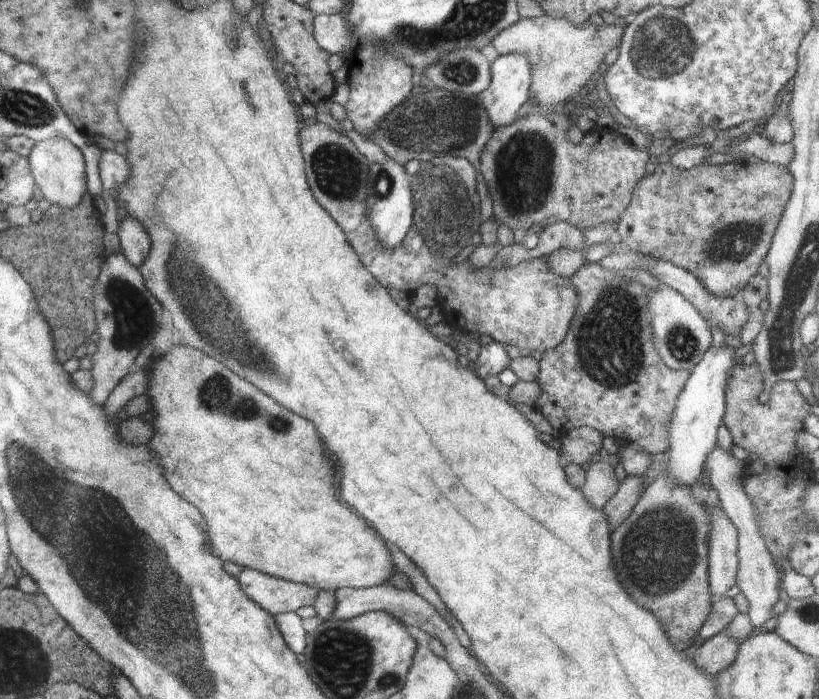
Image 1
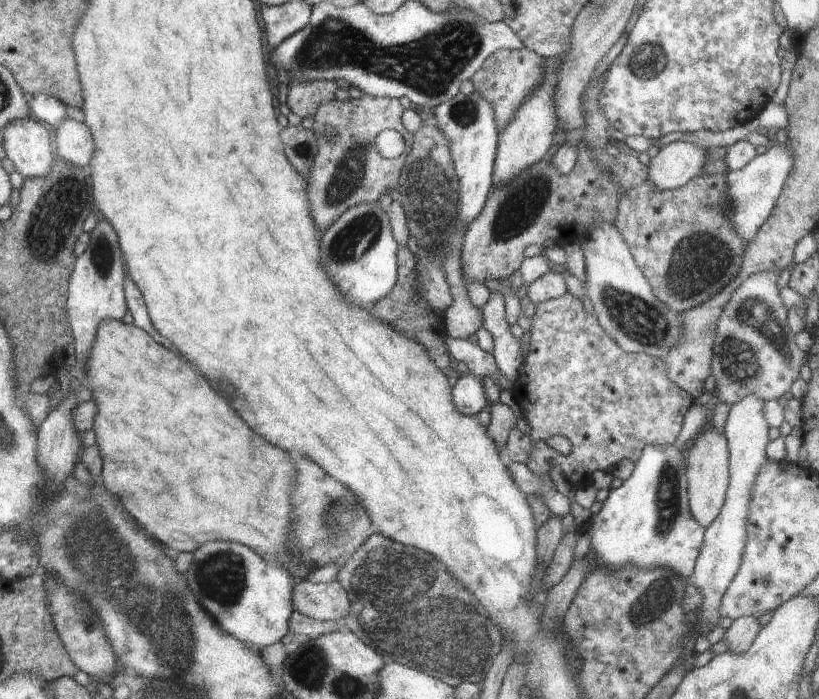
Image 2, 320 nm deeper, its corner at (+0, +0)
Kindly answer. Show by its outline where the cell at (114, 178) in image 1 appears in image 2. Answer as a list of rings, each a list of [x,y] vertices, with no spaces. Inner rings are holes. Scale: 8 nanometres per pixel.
[[[64,117],[55,126],[54,142],[55,154],[65,161],[88,169],[94,142],[86,123],[71,117]]]

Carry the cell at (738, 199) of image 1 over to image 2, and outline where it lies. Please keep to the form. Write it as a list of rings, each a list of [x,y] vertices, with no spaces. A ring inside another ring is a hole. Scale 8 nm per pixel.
[[[704,173],[671,191],[659,191],[647,180],[637,187],[622,191],[617,218],[613,223],[625,237],[652,292],[674,312],[681,314],[714,296],[737,275],[740,268],[746,241],[734,232],[730,221],[725,218],[725,212],[731,206],[727,202],[726,187],[725,175]]]

